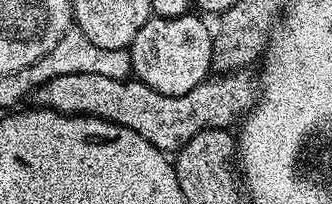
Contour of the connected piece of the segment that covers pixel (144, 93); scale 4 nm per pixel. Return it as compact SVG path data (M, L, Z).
M248 70L216 74L181 96L158 94L158 90L135 78L119 80L106 78L103 74L62 74L38 86L30 100L35 107L49 108L67 116L97 116L126 126L126 130L142 134L142 138L160 152L175 154L202 130L231 129L256 105L258 80L252 74Z

